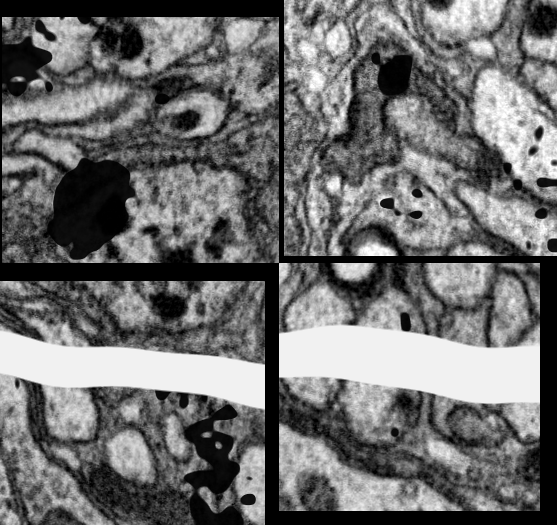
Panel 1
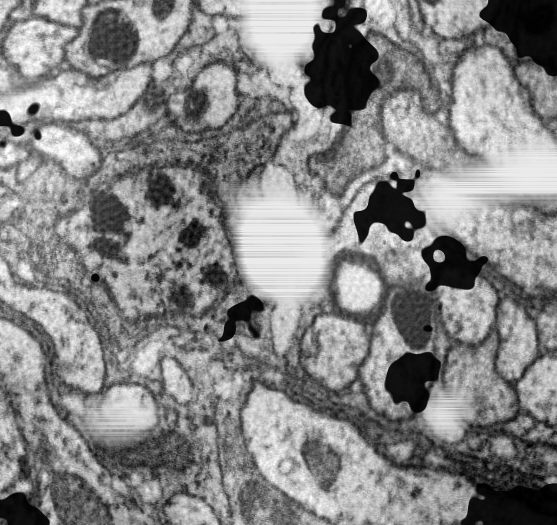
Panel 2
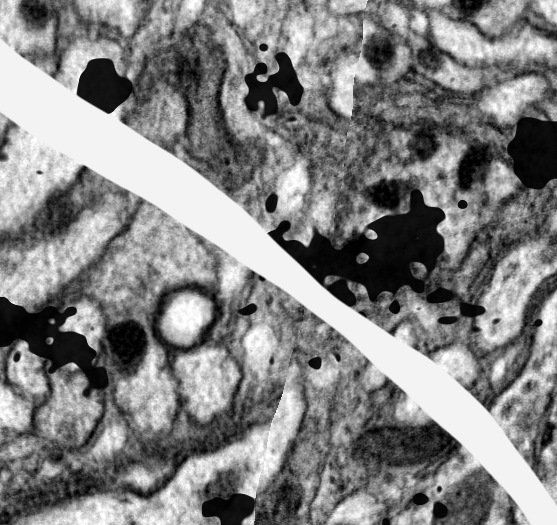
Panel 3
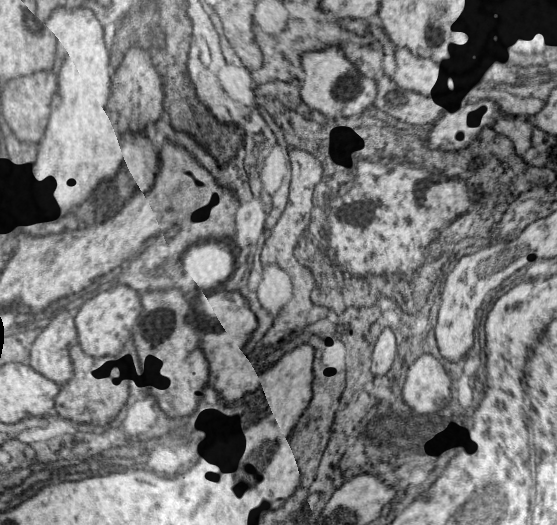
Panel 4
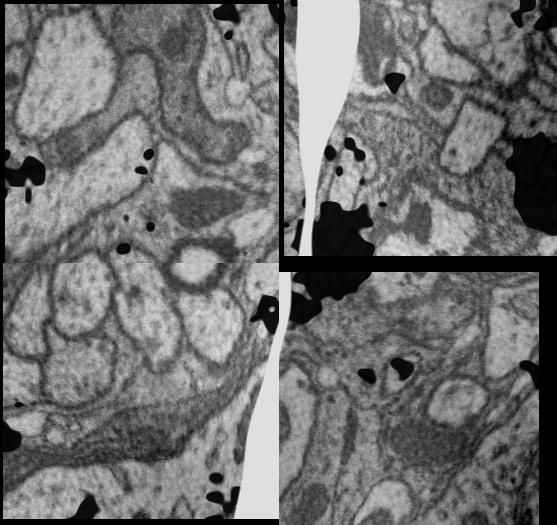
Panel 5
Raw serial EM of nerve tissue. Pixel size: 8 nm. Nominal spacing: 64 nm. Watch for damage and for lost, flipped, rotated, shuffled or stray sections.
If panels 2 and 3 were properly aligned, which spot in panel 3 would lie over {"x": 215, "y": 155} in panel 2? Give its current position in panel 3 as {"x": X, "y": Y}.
{"x": 361, "y": 116}

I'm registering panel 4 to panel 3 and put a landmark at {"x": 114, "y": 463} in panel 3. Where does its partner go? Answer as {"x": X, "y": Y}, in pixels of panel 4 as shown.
{"x": 138, "y": 447}

